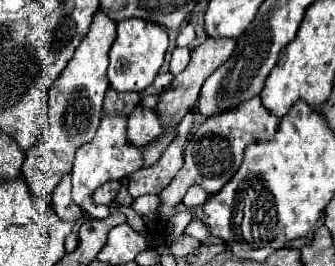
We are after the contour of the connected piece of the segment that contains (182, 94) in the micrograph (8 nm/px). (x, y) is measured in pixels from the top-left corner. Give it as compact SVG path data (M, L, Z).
M208 37L200 47L192 49L190 63L186 65L186 69L180 75L174 77L172 85L162 93L162 101L156 107L164 125L168 125L172 119L182 119L196 105L198 91L202 89L202 83L214 73L214 69L218 69L222 63L226 63L230 59L230 55L234 53L234 45L236 45L236 39L210 39Z

